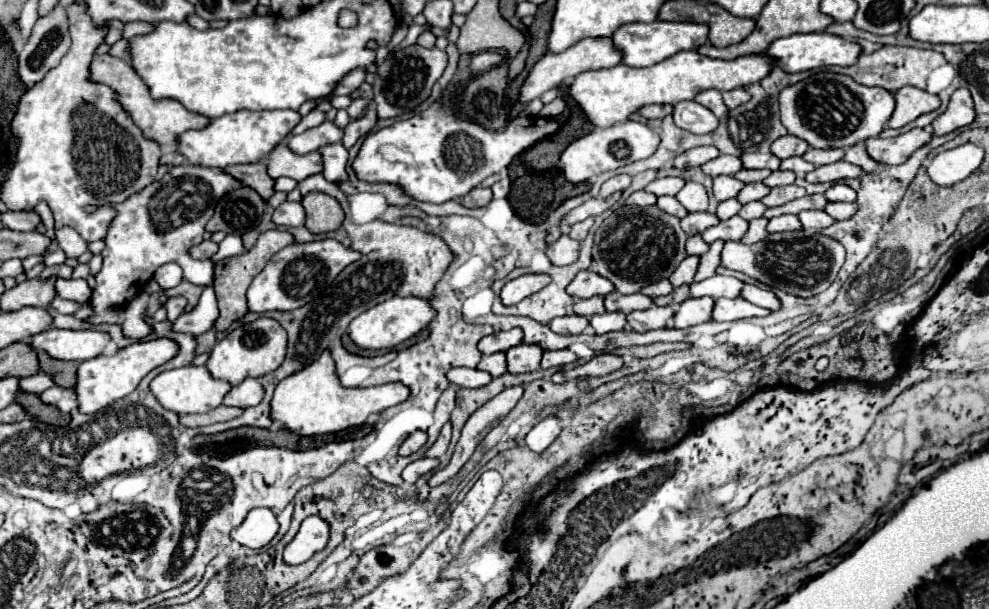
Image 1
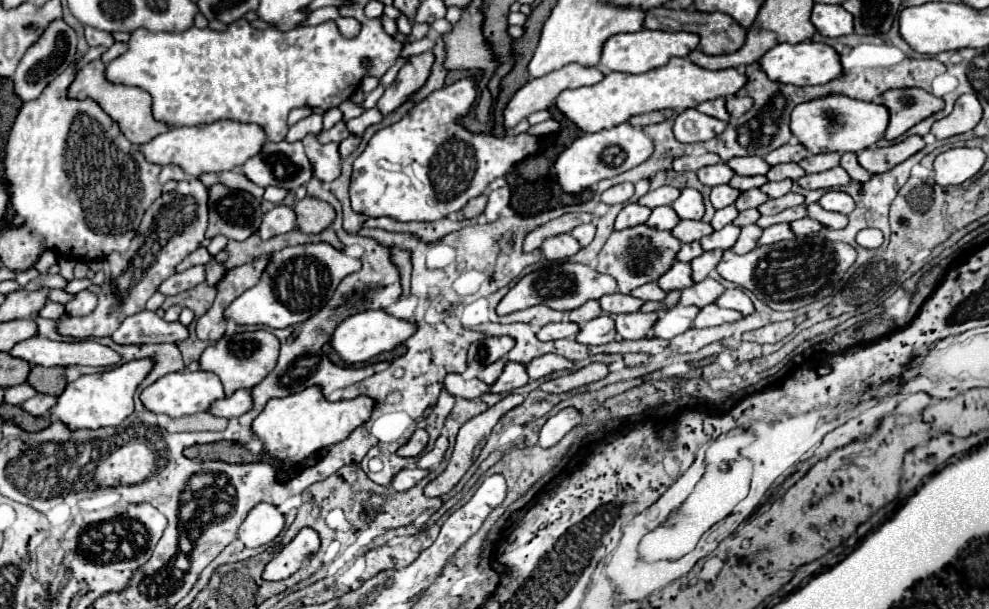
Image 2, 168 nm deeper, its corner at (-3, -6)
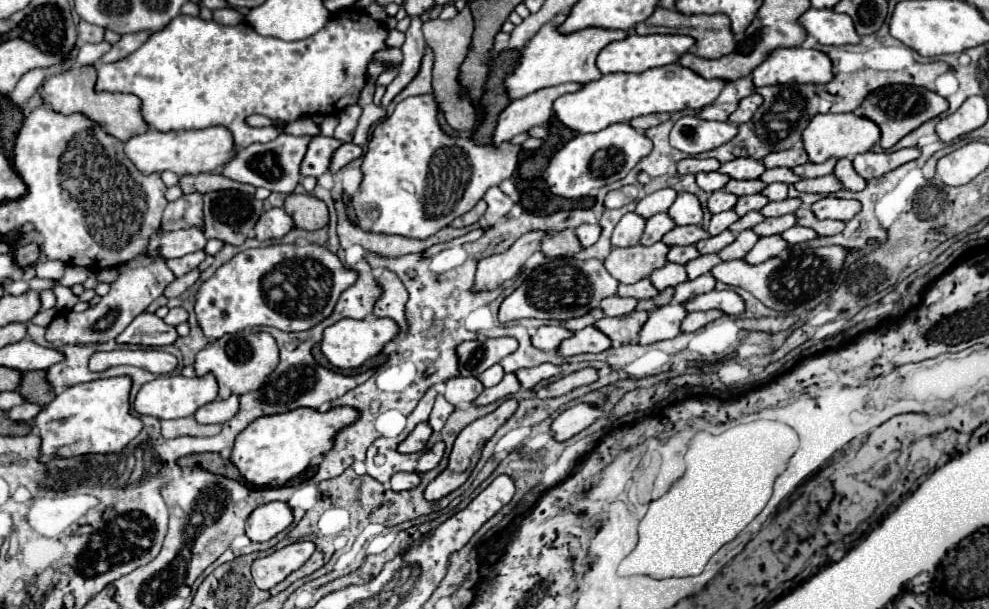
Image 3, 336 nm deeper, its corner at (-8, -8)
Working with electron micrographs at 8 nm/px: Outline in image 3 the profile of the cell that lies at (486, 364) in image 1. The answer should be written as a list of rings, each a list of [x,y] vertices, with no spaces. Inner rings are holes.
[[[492,365],[490,369],[486,369],[484,373],[478,375],[478,379],[480,379],[486,387],[494,387],[496,383],[500,383],[502,377],[504,377],[504,369],[502,369],[502,365]]]

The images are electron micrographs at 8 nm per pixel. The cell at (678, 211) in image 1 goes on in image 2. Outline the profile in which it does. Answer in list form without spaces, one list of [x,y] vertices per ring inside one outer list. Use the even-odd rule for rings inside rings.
[[[655,207],[651,211],[651,217],[647,219],[649,227],[661,229],[661,231],[671,231],[677,223],[679,223],[679,217],[675,215],[675,211],[671,207]]]

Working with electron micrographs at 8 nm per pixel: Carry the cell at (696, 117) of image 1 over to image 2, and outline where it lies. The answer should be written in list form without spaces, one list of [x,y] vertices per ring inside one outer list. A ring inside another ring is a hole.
[[[687,109],[683,111],[673,125],[673,135],[679,139],[679,143],[697,143],[697,141],[707,141],[713,139],[715,135],[725,131],[725,123],[699,113],[697,109]]]

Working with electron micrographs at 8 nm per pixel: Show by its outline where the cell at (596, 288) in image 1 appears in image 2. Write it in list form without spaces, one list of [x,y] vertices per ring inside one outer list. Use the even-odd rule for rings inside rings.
[[[553,261],[539,271],[525,275],[515,287],[511,287],[509,293],[499,301],[497,315],[509,315],[513,311],[521,311],[521,309],[527,309],[533,305],[547,305],[555,311],[571,311],[591,299],[601,299],[603,295],[609,295],[615,291],[617,291],[617,283],[611,275],[599,273],[597,269],[583,265],[583,263]]]

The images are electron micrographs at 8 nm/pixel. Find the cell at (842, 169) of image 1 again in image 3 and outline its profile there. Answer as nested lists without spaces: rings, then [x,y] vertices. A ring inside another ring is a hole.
[[[830,173],[830,175],[824,175],[824,177],[816,177],[816,179],[800,179],[794,187],[798,191],[806,191],[806,193],[826,193],[826,195],[830,195],[830,193],[842,189],[842,183],[834,173]]]

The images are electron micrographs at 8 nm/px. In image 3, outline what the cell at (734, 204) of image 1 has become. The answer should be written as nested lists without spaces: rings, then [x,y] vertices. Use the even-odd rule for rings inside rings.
[[[730,209],[730,211],[724,211],[724,213],[718,213],[718,215],[712,215],[708,233],[710,233],[710,235],[718,235],[718,233],[726,231],[734,221],[738,221],[738,215],[736,215],[732,209]]]

